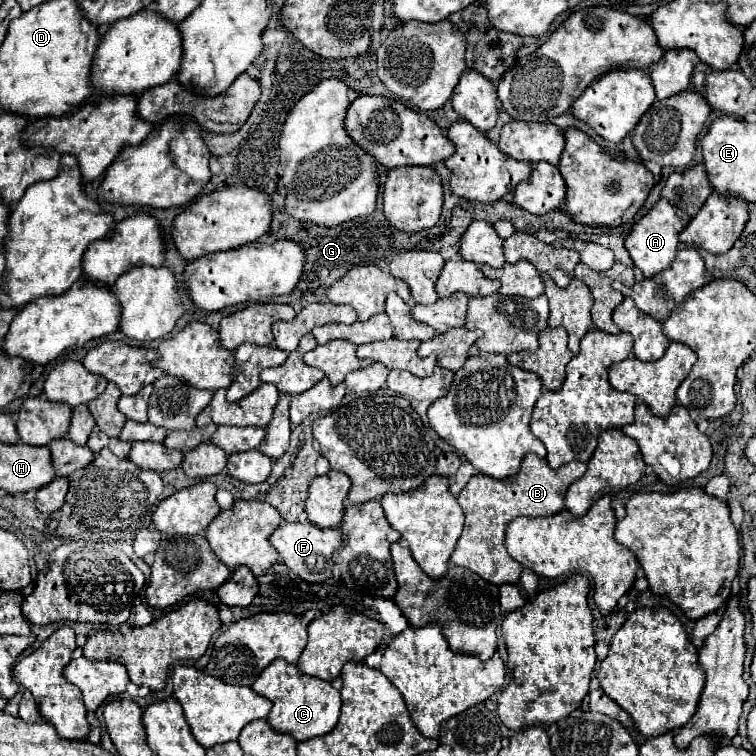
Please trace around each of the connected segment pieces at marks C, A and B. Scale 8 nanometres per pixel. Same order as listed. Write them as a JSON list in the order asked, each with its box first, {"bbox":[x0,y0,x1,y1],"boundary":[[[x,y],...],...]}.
[{"bbox":[251,660,341,742],"boundary":[[[281,660],[271,662],[259,674],[259,678],[255,680],[255,684],[251,688],[259,696],[265,696],[265,698],[269,698],[273,702],[273,708],[271,708],[271,712],[267,716],[269,726],[275,732],[293,736],[297,742],[329,734],[335,728],[337,720],[339,720],[339,710],[341,710],[339,690],[335,690],[331,686],[331,682],[301,674],[297,670],[297,666],[293,666],[289,662],[281,662]]]},{"bbox":[625,200,691,278],"boundary":[[[659,200],[639,222],[633,224],[629,236],[625,238],[625,248],[635,268],[639,268],[645,278],[653,278],[653,274],[659,274],[659,270],[671,266],[679,250],[679,232],[689,224],[689,220],[691,218],[685,212],[673,208],[667,200]]]},{"bbox":[451,454,587,584],"boundary":[[[527,454],[521,462],[521,470],[515,474],[515,476],[509,476],[505,480],[497,480],[497,478],[491,478],[491,476],[485,476],[485,474],[477,474],[469,480],[469,484],[465,486],[465,490],[457,496],[463,512],[465,512],[465,528],[463,528],[463,534],[457,542],[457,548],[451,556],[451,562],[455,562],[457,566],[463,566],[463,568],[469,568],[473,570],[475,574],[479,574],[481,578],[485,578],[487,582],[491,584],[517,584],[519,576],[521,576],[521,566],[517,560],[513,560],[509,554],[507,554],[507,548],[503,544],[505,540],[505,528],[507,524],[517,518],[517,516],[529,516],[529,518],[537,518],[537,516],[553,516],[557,512],[561,512],[565,508],[565,492],[567,488],[579,480],[587,470],[587,464],[585,462],[569,462],[565,466],[561,466],[559,470],[553,470],[545,460],[541,460],[539,456],[535,454]]]}]

